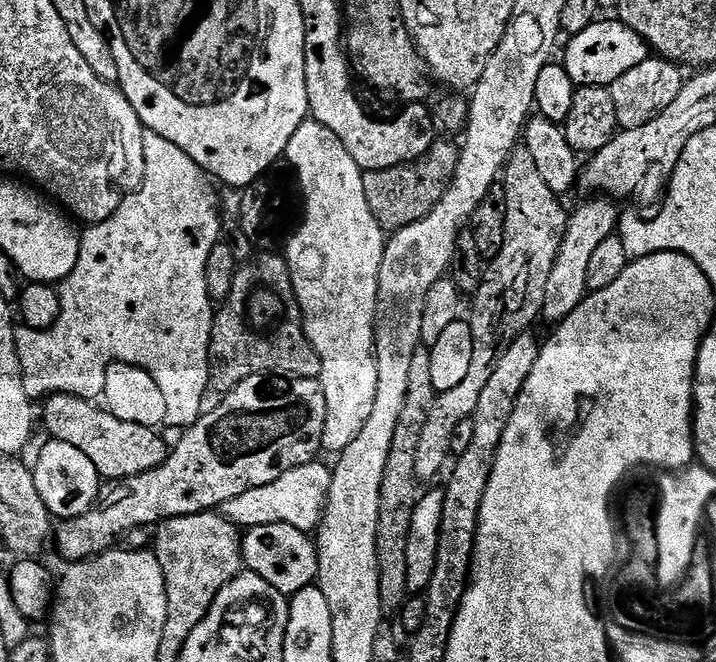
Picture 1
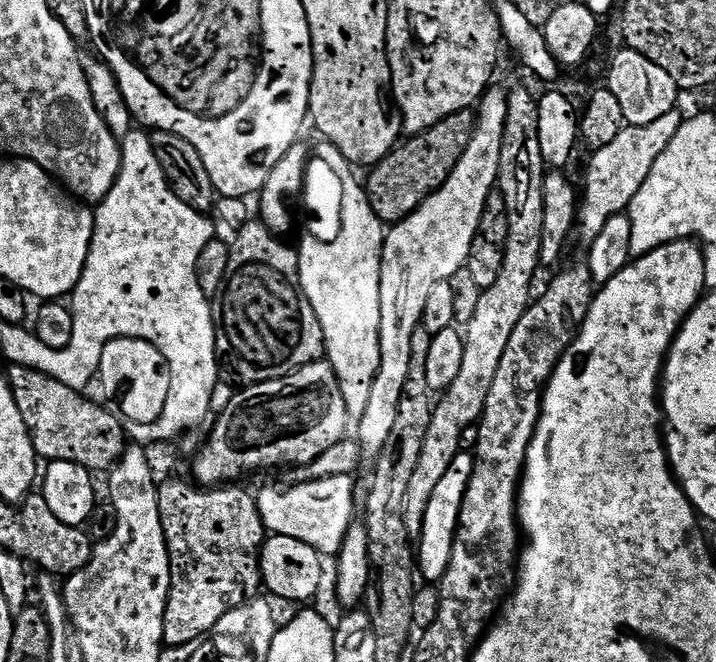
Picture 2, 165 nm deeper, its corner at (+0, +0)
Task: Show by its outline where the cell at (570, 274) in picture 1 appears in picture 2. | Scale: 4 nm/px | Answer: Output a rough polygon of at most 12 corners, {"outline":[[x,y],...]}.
{"outline":[[679,111],[626,126],[589,155],[576,232],[627,213],[680,132]]}

